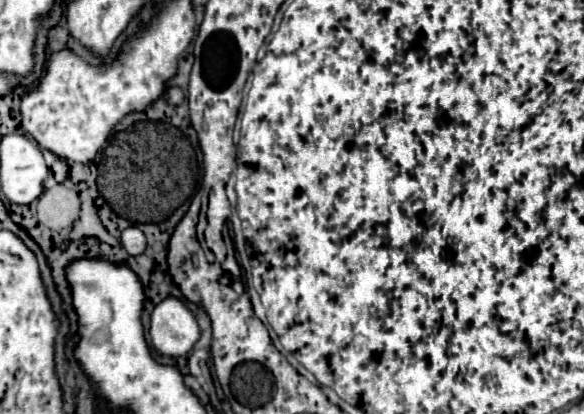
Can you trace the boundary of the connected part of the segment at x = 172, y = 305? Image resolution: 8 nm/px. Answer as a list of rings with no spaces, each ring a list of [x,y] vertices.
[[[165,298],[151,312],[151,344],[161,356],[179,358],[193,350],[199,326],[189,308],[177,298]]]

